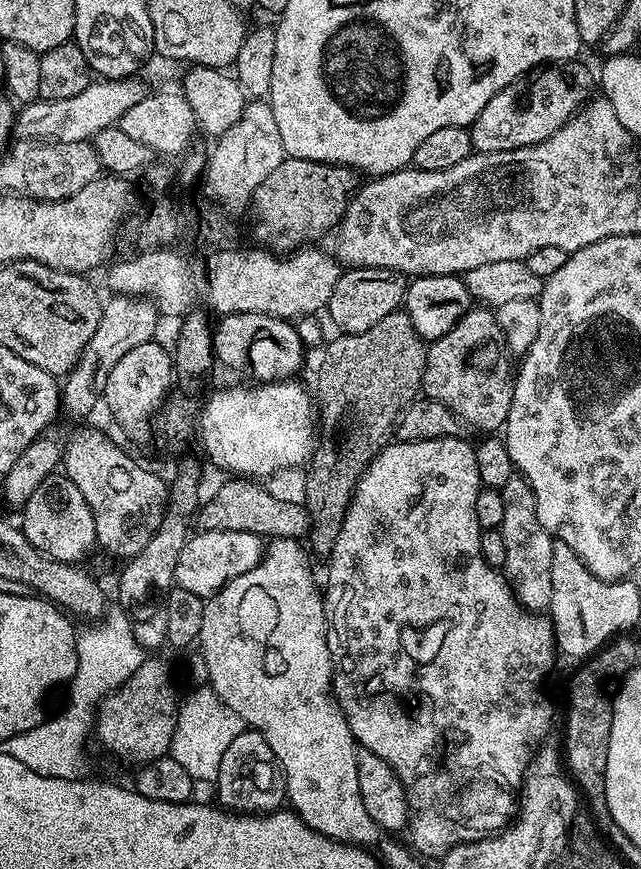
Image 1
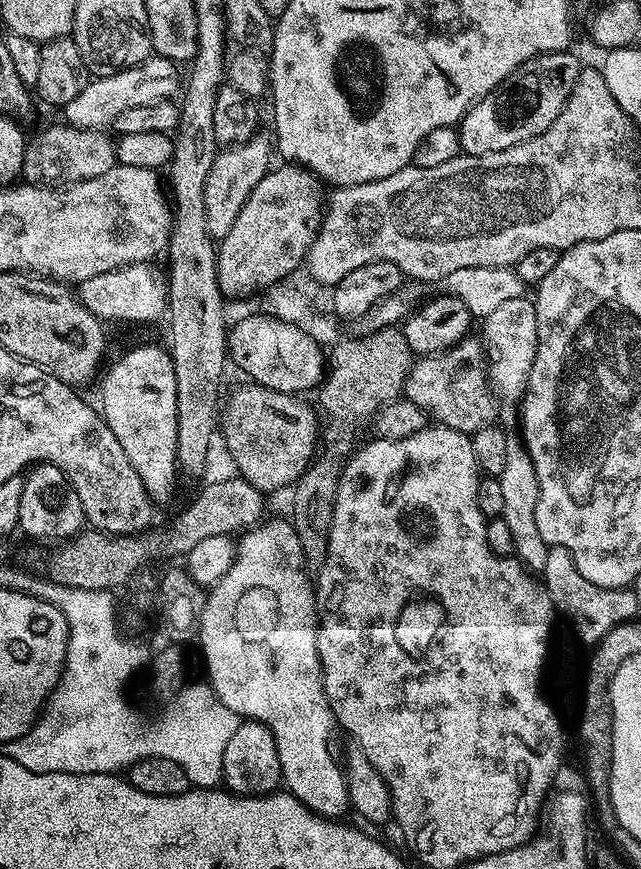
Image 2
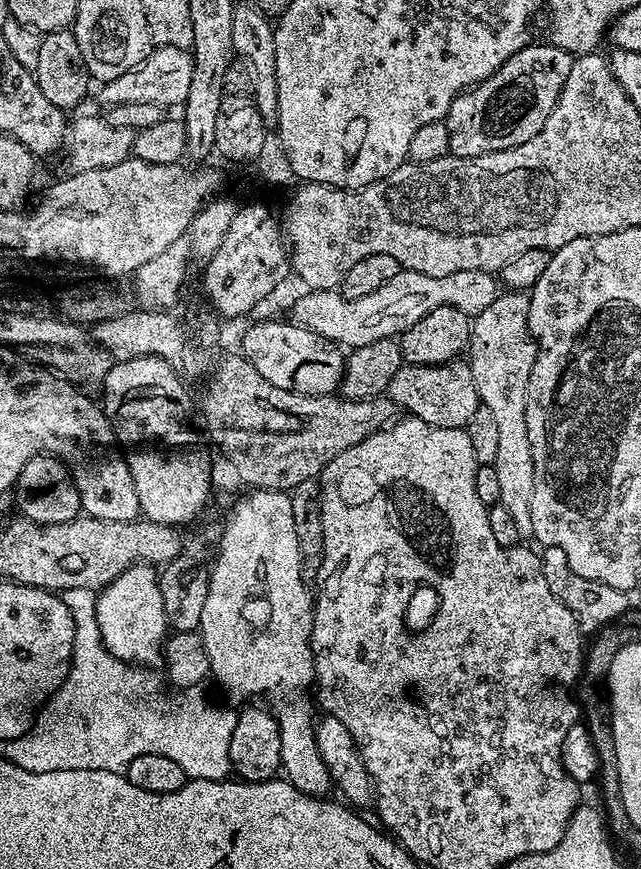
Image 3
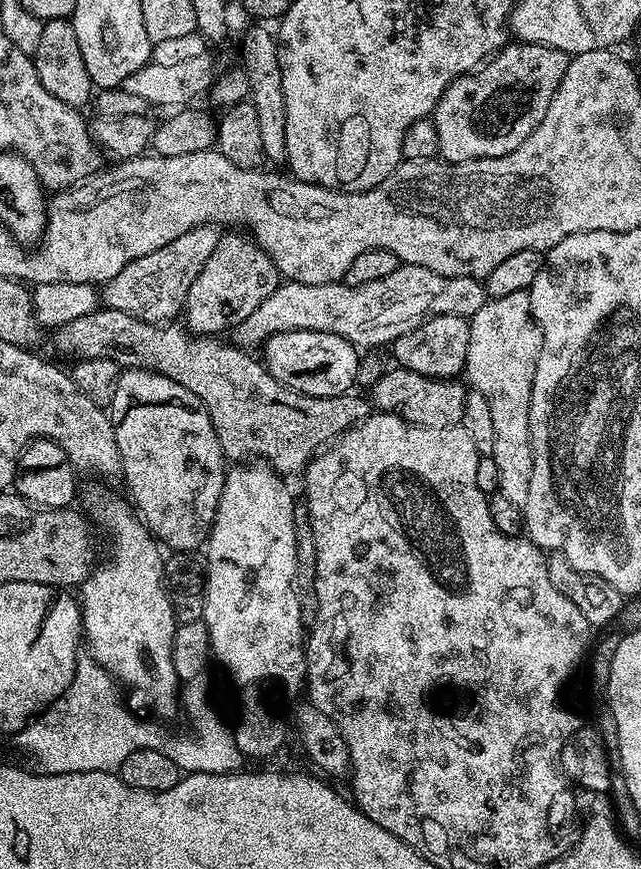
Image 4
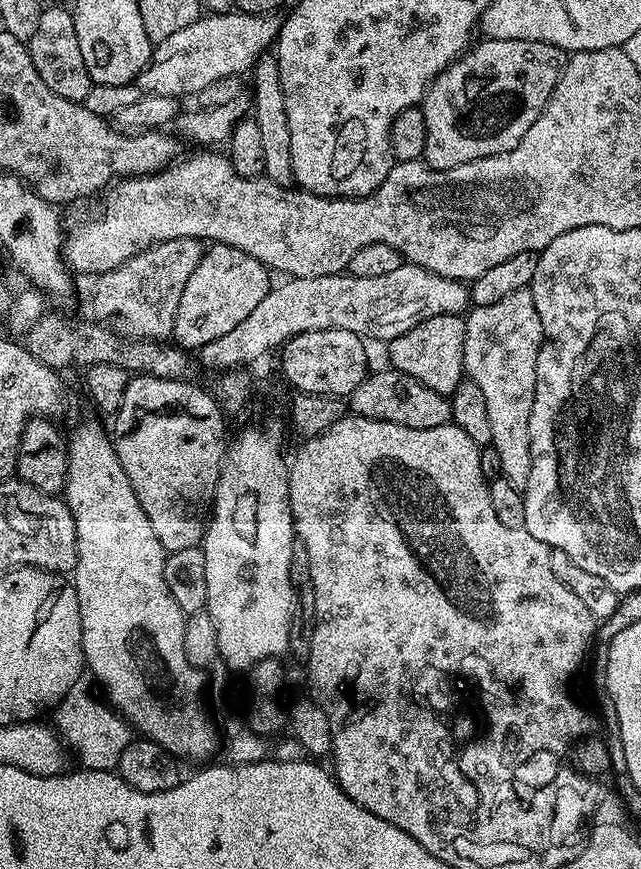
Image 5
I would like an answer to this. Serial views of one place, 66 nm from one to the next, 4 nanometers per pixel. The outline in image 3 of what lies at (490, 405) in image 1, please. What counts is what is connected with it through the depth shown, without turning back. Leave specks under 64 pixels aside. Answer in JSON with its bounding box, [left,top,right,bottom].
[386,358,482,429]

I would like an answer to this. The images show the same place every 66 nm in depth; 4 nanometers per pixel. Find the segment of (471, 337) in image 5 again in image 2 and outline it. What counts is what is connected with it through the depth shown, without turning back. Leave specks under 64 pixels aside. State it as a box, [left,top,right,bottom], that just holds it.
[483,295,550,570]

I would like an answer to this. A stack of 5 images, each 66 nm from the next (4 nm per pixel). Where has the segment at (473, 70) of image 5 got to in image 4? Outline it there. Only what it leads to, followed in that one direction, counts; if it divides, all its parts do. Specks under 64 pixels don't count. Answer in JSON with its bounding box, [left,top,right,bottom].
[403,43,569,164]

